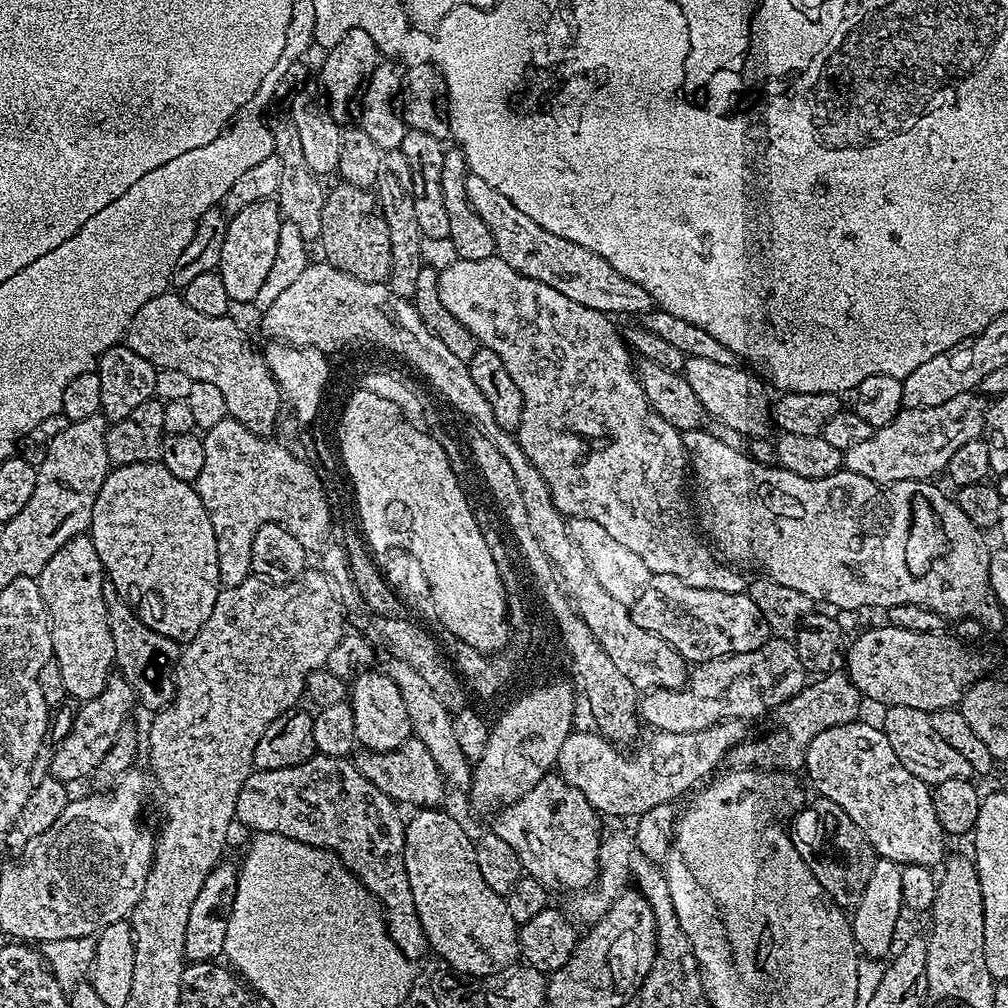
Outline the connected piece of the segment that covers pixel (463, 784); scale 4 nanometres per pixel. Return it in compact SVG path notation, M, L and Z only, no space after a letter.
M392 658L388 662L386 673L401 690L402 699L406 702L406 714L410 714L413 737L420 740L422 746L426 746L426 750L430 750L430 758L434 758L438 770L451 787L453 784L456 788L471 789L474 768L468 755L458 746L458 738L454 734L452 721L453 713L441 703L417 669L402 660Z

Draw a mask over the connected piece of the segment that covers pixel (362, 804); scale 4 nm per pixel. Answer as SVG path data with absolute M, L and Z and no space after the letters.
M314 754L308 760L304 760L298 766L286 766L282 770L255 770L246 778L246 782L242 782L242 790L238 790L238 802L236 803L236 818L237 825L245 824L248 828L253 828L259 834L275 834L277 836L285 836L291 840L300 840L304 844L309 844L315 848L325 848L328 852L335 852L336 857L344 863L345 868L364 885L367 892L371 892L376 897L377 901L382 905L383 911L386 913L388 926L388 934L392 937L392 941L398 946L407 960L419 962L424 955L429 955L430 949L428 939L422 930L422 922L416 913L414 906L414 894L410 886L410 878L406 878L406 866L404 865L404 830L406 827L406 816L403 816L401 805L395 800L391 800L386 794L382 794L382 790L378 790L378 786L374 786L374 782L370 782L370 778L366 778L351 759L345 757L328 757L321 754Z

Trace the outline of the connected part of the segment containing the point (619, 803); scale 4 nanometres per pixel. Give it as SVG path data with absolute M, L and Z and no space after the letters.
M724 720L708 726L704 730L694 730L693 733L657 731L641 748L633 747L631 750L621 750L612 741L605 740L595 731L573 730L566 738L566 742L562 742L562 750L558 754L555 767L558 769L558 775L567 784L582 790L582 794L586 794L586 800L596 808L597 813L603 814L605 817L608 815L637 818L646 814L654 806L675 801L676 796L682 795L683 792L691 793L697 785L707 781L717 771L715 768L720 763L725 763L728 753L749 739L748 727L749 725L744 720Z

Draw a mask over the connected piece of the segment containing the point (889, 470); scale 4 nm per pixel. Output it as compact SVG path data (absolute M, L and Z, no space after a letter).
M970 391L942 402L942 406L904 408L884 428L875 429L866 441L850 446L844 452L844 468L879 484L928 480L935 472L943 473L958 446L985 435L989 405L984 402L983 395Z

